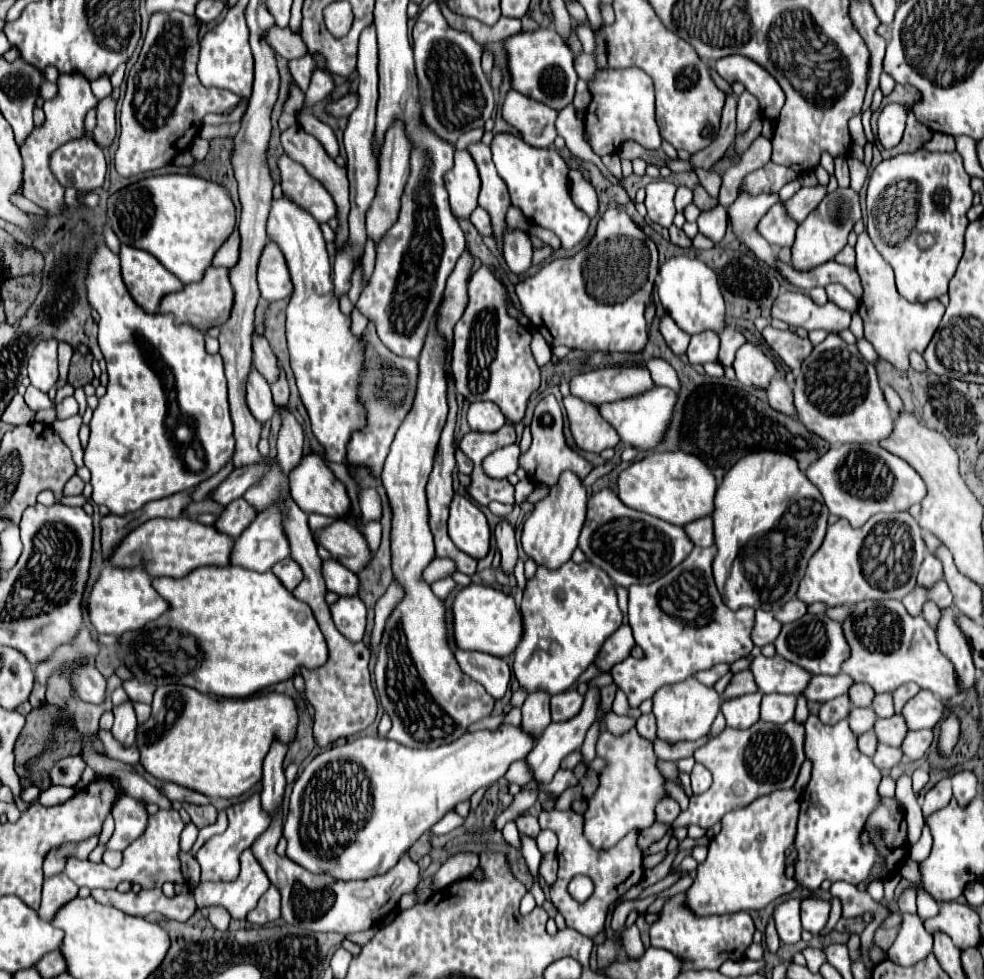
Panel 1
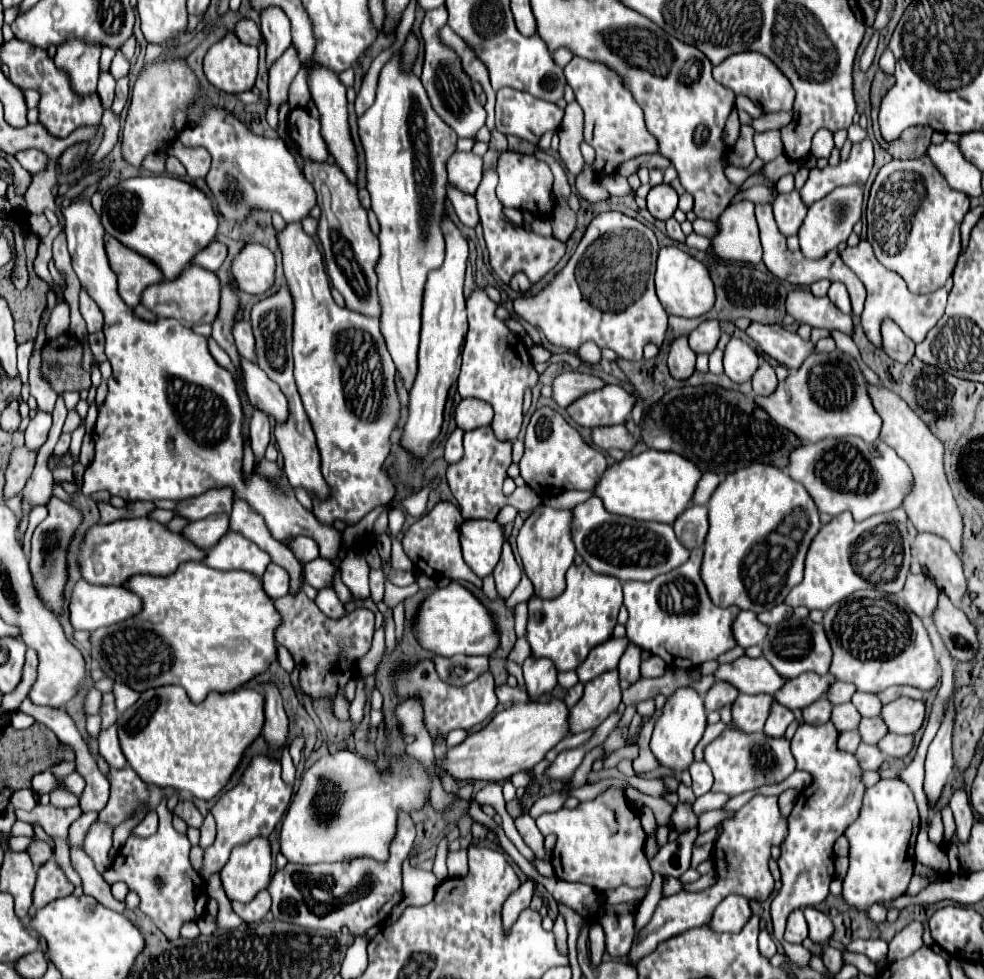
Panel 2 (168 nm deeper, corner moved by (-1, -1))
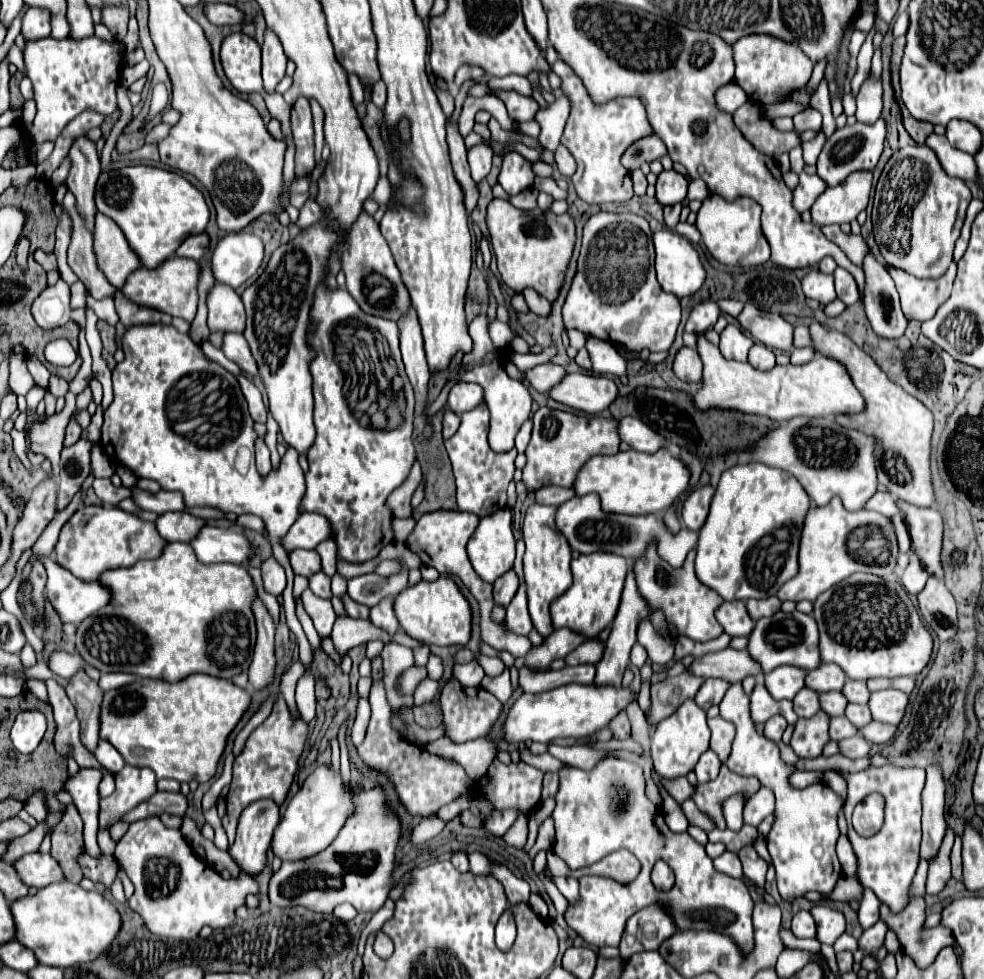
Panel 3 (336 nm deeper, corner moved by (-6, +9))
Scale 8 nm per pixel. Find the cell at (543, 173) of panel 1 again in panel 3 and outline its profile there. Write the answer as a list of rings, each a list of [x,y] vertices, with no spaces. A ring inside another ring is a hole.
[[[508,152],[504,156],[504,162],[502,162],[502,170],[500,170],[500,176],[498,176],[498,182],[502,184],[502,188],[514,196],[514,194],[520,194],[528,188],[534,186],[534,170],[532,170],[532,162],[526,160],[522,154],[518,152]]]

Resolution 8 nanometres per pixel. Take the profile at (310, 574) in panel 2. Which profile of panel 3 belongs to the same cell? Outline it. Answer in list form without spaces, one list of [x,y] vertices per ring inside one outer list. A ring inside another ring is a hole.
[[[294,550],[290,552],[290,566],[296,574],[310,576],[322,570],[320,554],[316,550]]]

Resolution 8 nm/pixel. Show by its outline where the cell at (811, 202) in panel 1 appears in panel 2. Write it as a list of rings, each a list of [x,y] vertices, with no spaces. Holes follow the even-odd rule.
[[[865,138],[859,144],[851,146],[849,158],[839,160],[837,166],[825,166],[825,168],[813,168],[809,172],[809,178],[805,186],[801,188],[801,198],[807,206],[817,202],[819,198],[827,196],[831,190],[839,186],[851,186],[851,184],[865,184],[873,168],[873,144],[869,138]]]

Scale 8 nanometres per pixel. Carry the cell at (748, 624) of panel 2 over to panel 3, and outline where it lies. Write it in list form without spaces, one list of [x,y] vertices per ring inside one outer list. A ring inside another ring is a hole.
[[[742,600],[724,602],[724,606],[720,606],[720,610],[716,612],[716,618],[730,636],[750,636],[756,626]]]

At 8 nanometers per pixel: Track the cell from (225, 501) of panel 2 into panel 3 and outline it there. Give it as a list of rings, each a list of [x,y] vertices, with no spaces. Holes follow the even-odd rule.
[[[134,488],[134,500],[142,510],[152,510],[152,512],[158,512],[158,514],[180,512],[180,510],[186,508],[184,498],[182,498],[180,492],[164,492],[164,490],[160,490],[158,494],[150,494],[150,492]]]

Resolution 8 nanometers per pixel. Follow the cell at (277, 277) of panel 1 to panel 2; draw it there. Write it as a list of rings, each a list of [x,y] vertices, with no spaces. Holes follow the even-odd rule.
[[[257,242],[245,244],[231,260],[229,276],[241,292],[263,294],[275,278],[275,258],[269,248]]]

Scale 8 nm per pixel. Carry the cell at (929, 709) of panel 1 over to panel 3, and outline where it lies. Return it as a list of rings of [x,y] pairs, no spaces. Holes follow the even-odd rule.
[[[880,690],[880,692],[872,692],[870,696],[870,710],[872,710],[872,718],[878,722],[888,722],[898,726],[906,714],[910,696],[904,694],[902,690]]]

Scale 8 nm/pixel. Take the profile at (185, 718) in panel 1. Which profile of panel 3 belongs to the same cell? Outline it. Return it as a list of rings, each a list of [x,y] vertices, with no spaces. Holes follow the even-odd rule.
[[[192,674],[184,682],[166,682],[154,678],[140,678],[124,688],[110,690],[104,694],[100,714],[100,738],[112,742],[112,746],[124,756],[126,764],[136,768],[152,768],[156,778],[174,778],[178,782],[204,784],[216,776],[218,762],[226,748],[230,732],[242,720],[252,704],[250,694],[230,680]]]

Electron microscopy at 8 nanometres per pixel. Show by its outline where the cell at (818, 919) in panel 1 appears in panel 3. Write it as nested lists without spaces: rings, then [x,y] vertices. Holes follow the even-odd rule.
[[[814,906],[810,914],[818,926],[818,940],[824,944],[834,944],[834,940],[844,932],[844,916],[828,906]]]

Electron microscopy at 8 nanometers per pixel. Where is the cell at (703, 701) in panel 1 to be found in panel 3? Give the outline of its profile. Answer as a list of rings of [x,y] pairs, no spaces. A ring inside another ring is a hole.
[[[688,698],[672,716],[656,724],[652,734],[652,760],[656,772],[664,778],[686,776],[690,770],[694,770],[700,754],[708,750],[708,740],[710,730],[706,726],[706,712],[694,702],[694,698]]]

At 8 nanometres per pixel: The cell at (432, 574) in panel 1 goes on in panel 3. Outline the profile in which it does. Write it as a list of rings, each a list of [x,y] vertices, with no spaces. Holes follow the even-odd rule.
[[[384,560],[378,564],[376,574],[380,576],[392,576],[392,574],[400,574],[404,570],[404,566],[398,560]]]

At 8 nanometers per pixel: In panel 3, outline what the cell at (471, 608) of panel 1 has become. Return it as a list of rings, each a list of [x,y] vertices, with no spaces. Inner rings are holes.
[[[440,576],[436,582],[422,580],[400,592],[396,598],[396,616],[400,620],[400,628],[424,644],[466,646],[470,642],[472,608],[452,578]]]

